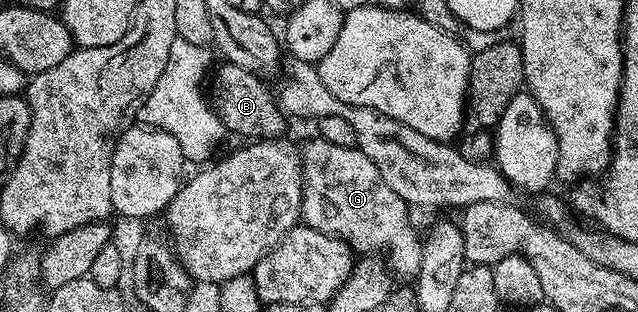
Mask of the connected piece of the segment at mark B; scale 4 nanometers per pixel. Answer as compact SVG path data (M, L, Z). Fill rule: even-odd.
M220 63L220 68L214 69L215 81L209 84L209 96L213 107L218 112L224 129L228 133L236 132L239 136L247 136L248 141L278 140L289 123L286 112L279 109L274 93L263 85L264 81L252 74L249 70L241 70L236 64Z

